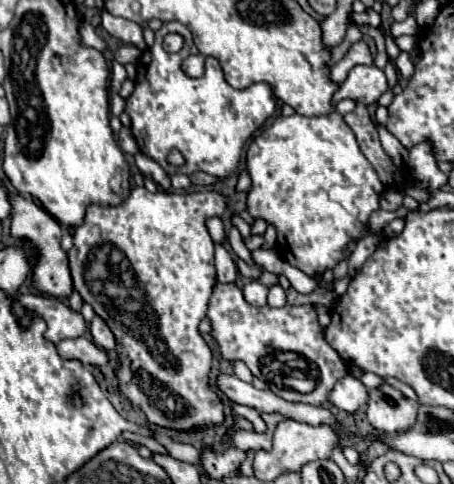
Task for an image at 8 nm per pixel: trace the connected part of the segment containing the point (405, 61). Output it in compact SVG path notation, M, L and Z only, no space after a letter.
M401 51L395 63L397 63L397 69L401 71L401 75L403 75L405 79L409 79L409 75L411 75L411 71L413 71L413 63L411 63L411 59L409 59L409 53Z

